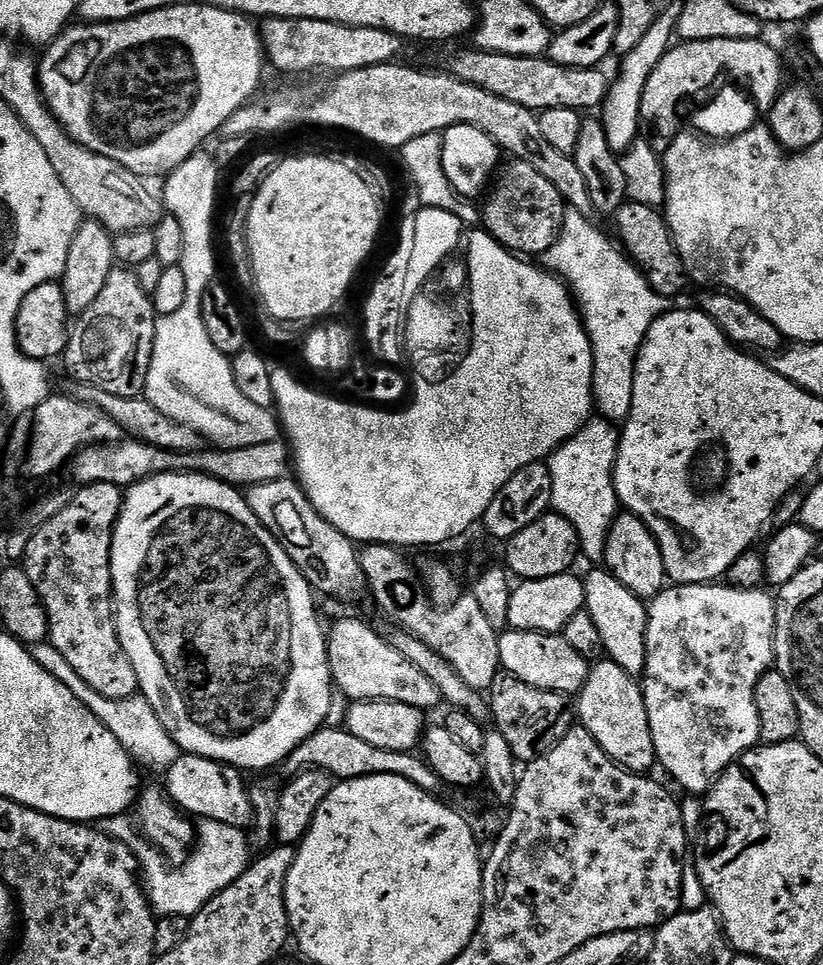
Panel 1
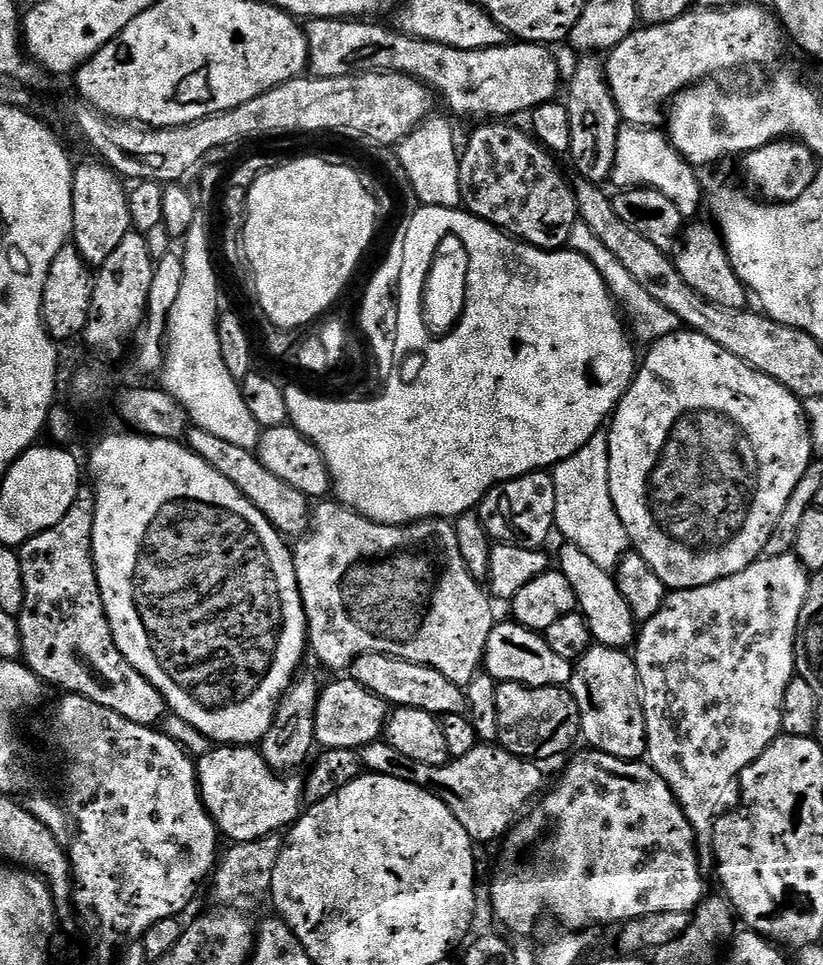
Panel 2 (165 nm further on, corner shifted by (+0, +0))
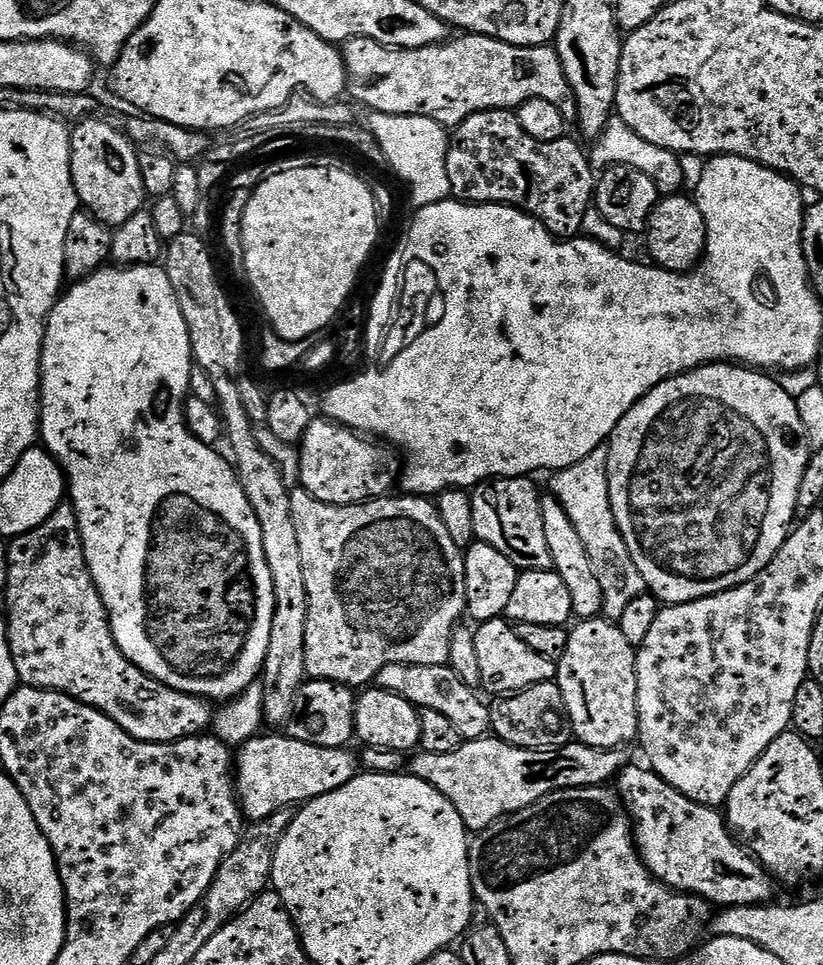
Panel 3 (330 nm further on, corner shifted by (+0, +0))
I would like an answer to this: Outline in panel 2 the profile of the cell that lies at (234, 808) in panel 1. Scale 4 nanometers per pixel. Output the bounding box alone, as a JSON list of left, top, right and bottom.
[196,746,304,844]

